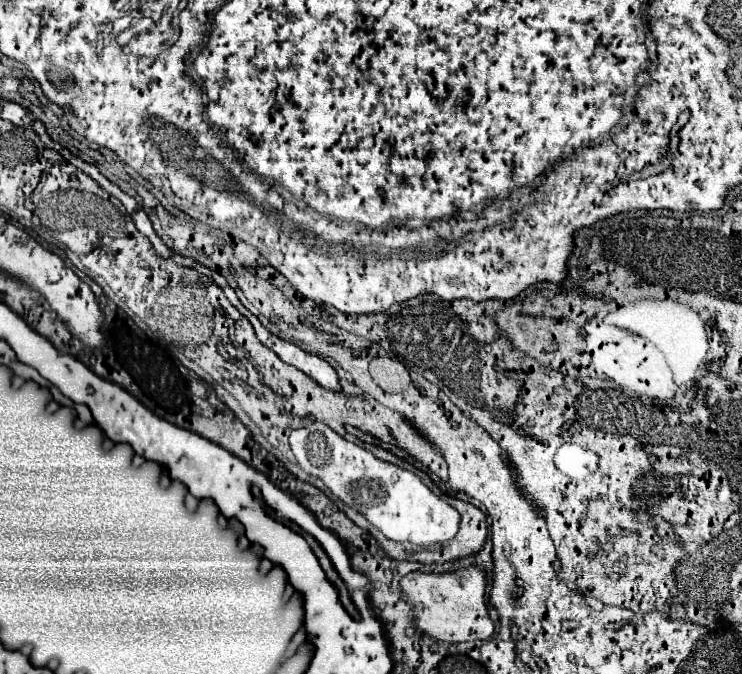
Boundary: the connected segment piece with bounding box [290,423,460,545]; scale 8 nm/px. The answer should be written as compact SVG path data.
M310 423L302 429L296 429L290 435L290 447L304 471L320 477L336 497L364 513L366 519L388 539L430 545L450 541L458 533L460 513L434 495L418 475L388 461L376 459L370 451L346 441L330 427L322 423Z

